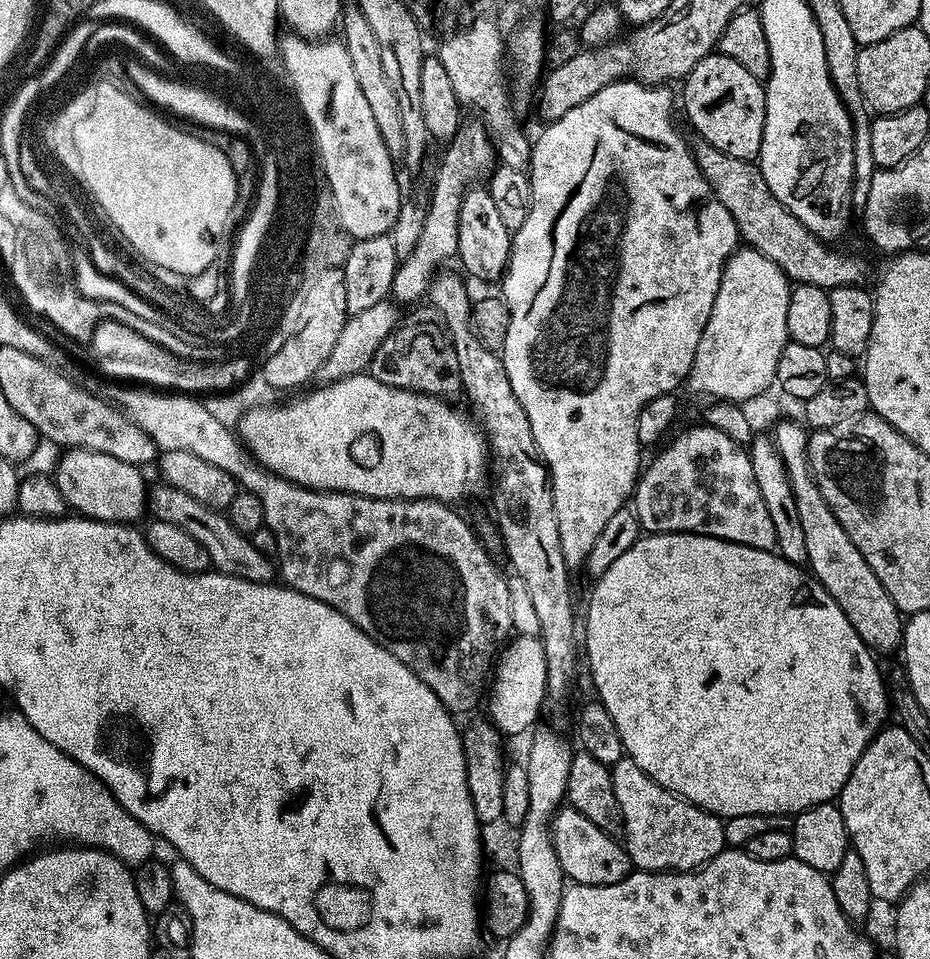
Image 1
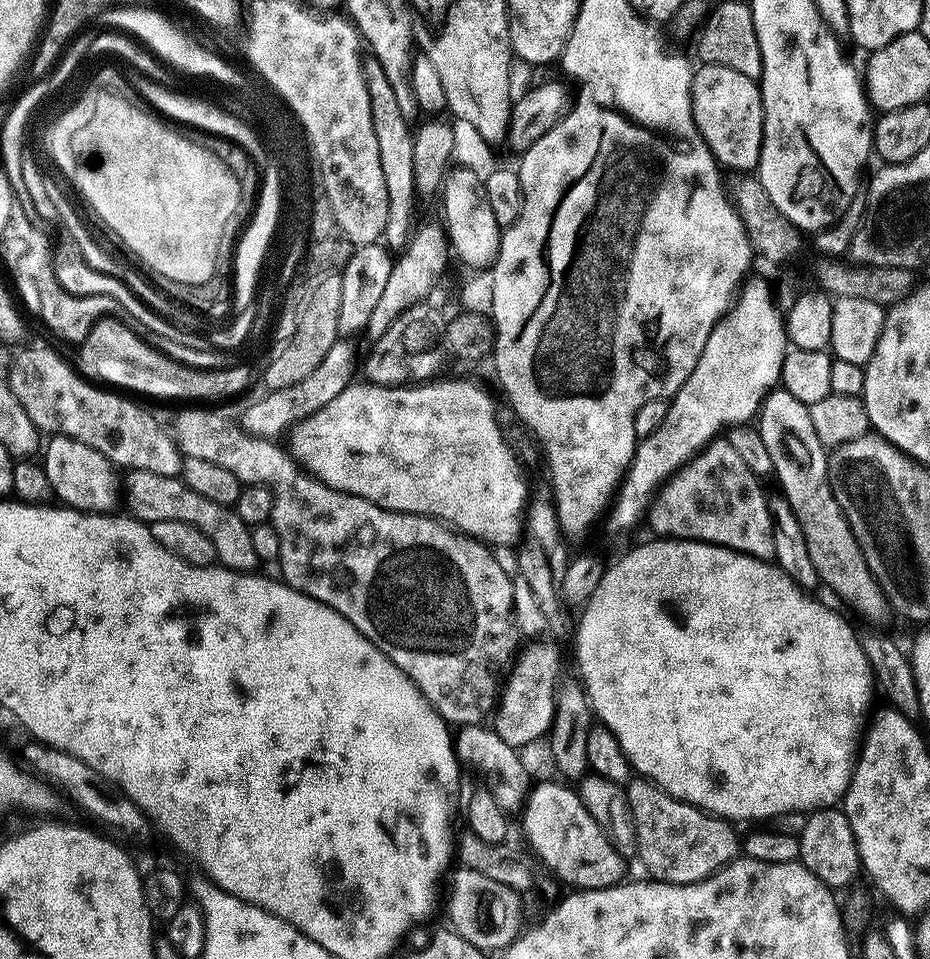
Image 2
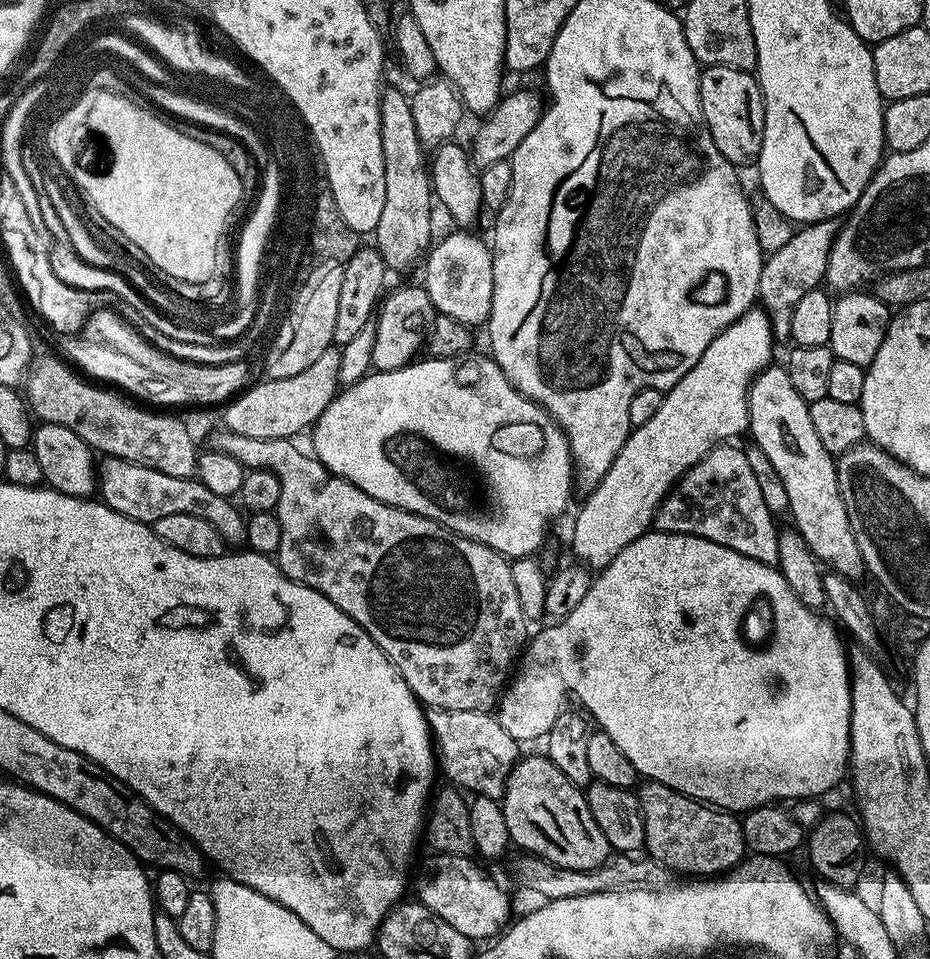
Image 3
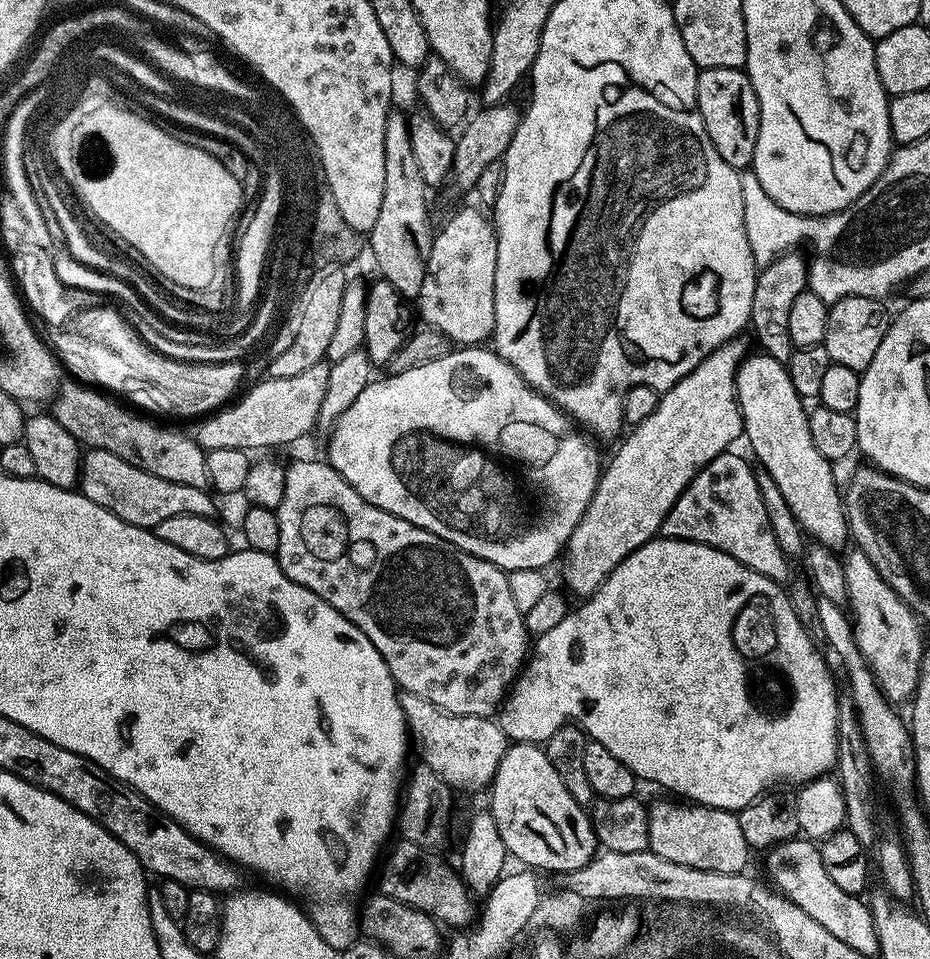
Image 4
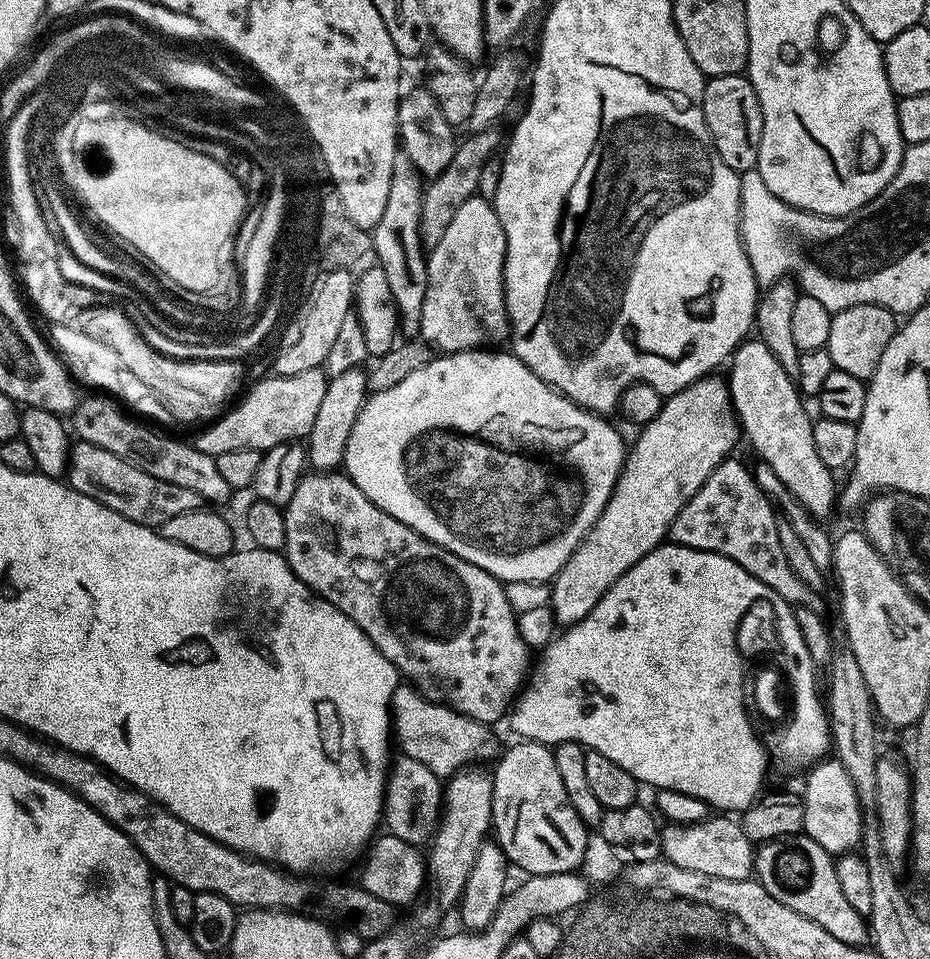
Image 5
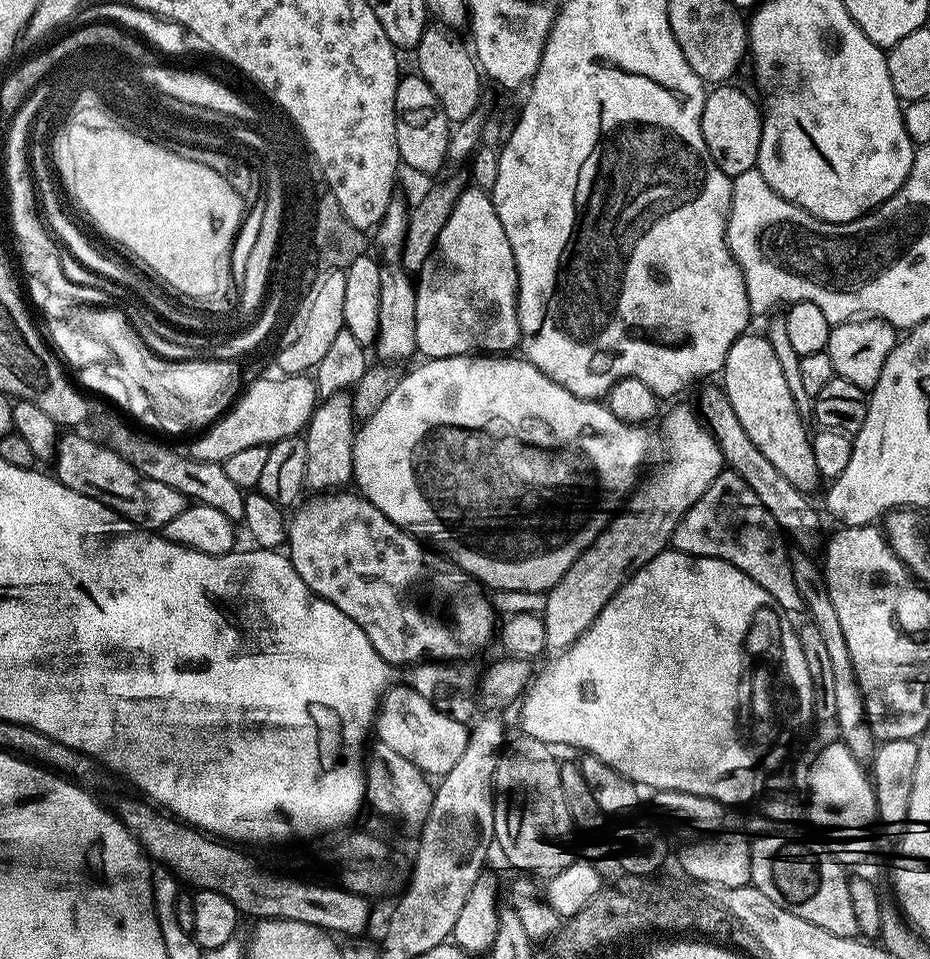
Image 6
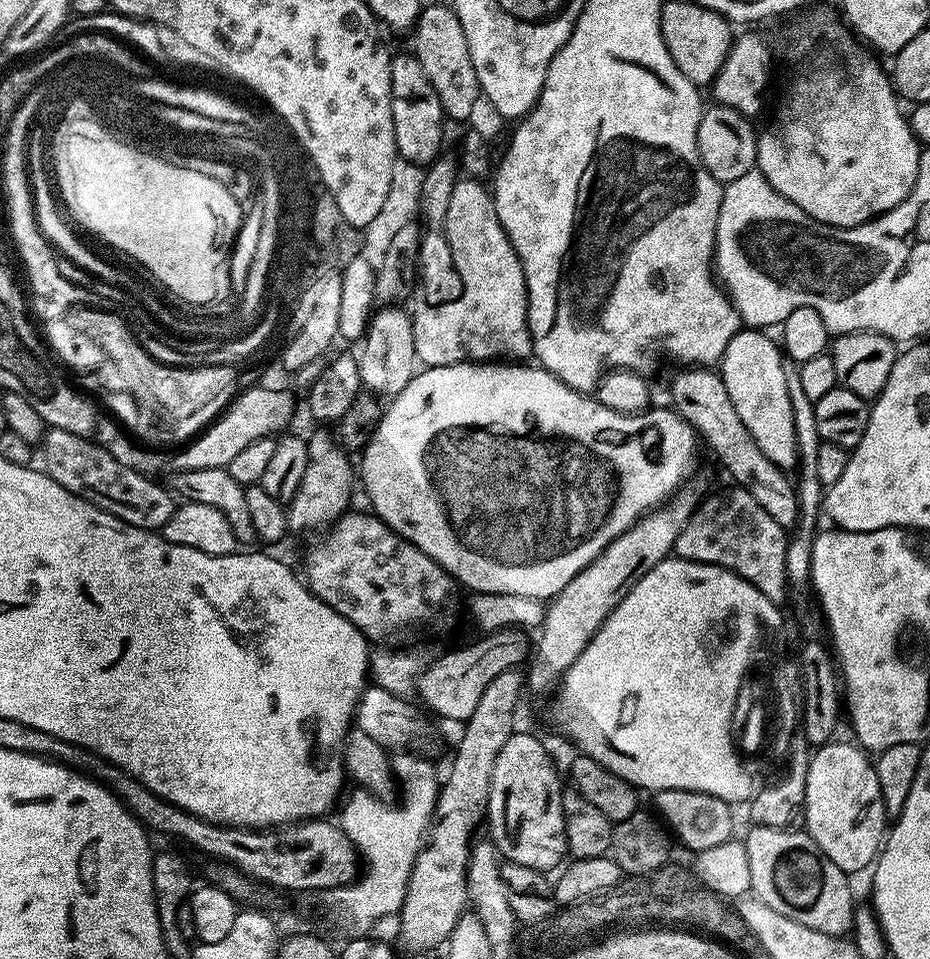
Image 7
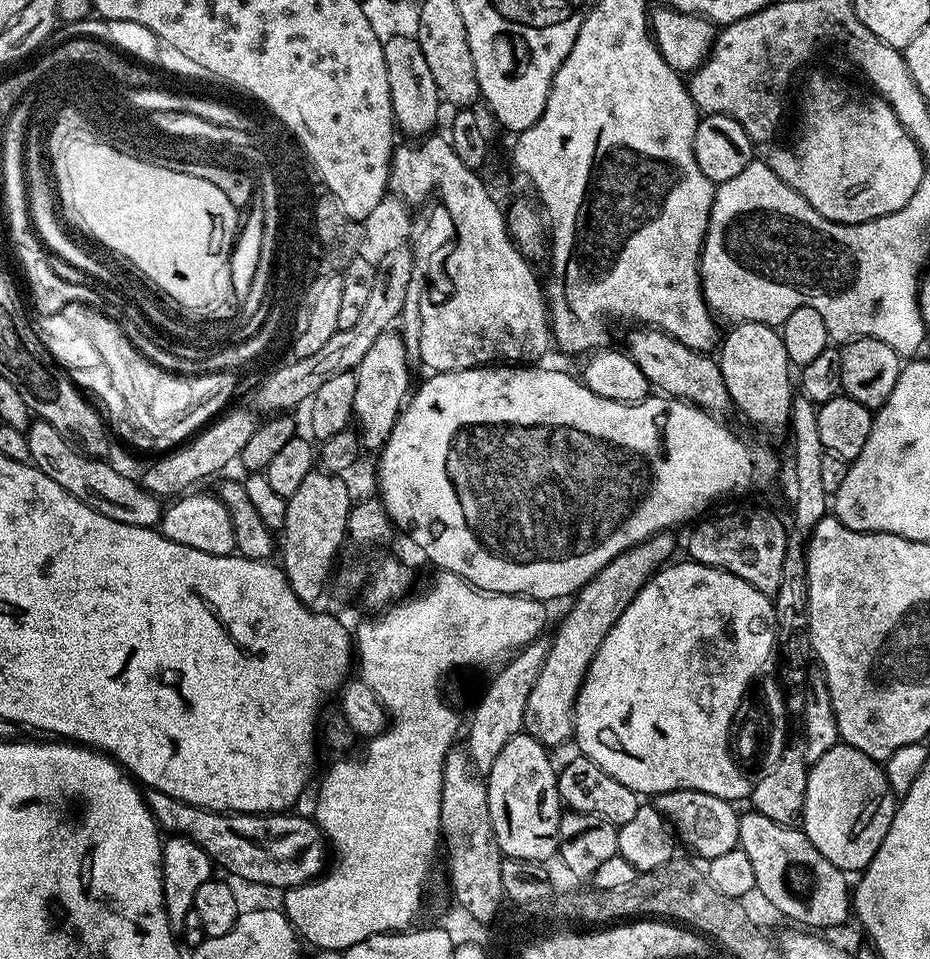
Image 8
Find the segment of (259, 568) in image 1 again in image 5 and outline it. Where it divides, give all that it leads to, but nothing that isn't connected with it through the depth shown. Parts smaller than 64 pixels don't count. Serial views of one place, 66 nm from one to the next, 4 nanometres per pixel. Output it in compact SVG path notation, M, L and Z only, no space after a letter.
M83 442L71 445L66 480L74 490L86 494L86 498L94 498L119 516L126 517L130 522L145 524L148 528L156 528L174 518L174 514L186 514L191 508L199 508L202 504L200 496L192 490L162 482L122 462L122 458L110 454L110 450Z

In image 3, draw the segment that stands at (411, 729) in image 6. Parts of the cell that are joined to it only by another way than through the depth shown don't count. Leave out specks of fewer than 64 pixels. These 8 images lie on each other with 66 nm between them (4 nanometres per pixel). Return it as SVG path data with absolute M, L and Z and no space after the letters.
M432 710L427 713L427 717L439 771L443 775L445 772L457 789L469 788L476 796L488 796L499 801L508 786L508 776L521 755L521 745L517 740L510 738L510 734L502 730L499 719L487 712Z

